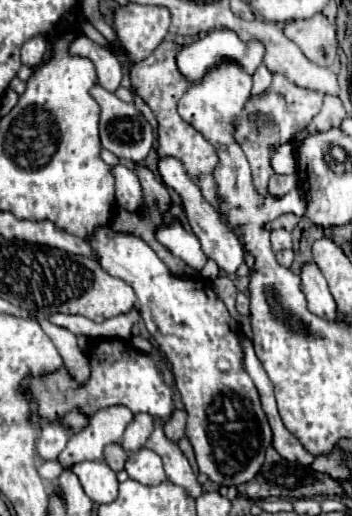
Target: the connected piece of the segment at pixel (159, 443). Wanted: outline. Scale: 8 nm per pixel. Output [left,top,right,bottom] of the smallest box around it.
[146,421,202,497]

